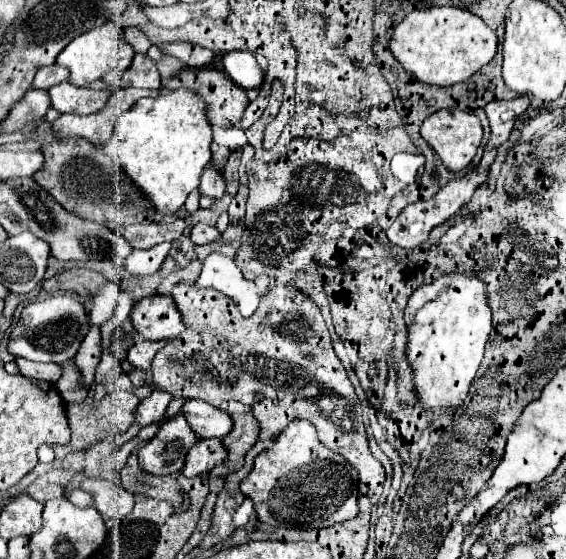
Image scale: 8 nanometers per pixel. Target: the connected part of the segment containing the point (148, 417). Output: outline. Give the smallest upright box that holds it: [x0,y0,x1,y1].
[134,390,172,428]

